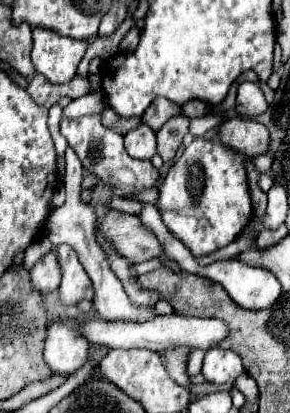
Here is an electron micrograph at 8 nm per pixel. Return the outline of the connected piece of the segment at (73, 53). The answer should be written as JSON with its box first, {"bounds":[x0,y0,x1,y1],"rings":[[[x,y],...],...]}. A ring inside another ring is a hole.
{"bounds":[32,29,88,83],"rings":[[[34,29],[32,63],[50,83],[68,83],[86,53],[88,41],[62,37],[50,29]]]}

